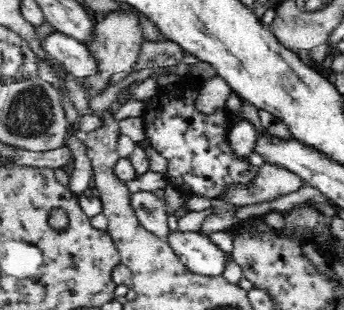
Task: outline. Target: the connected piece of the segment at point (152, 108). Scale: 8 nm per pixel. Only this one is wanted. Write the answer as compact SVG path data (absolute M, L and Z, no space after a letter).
M191 81L191 87L182 91L177 98L159 90L147 100L144 111L145 131L152 147L168 162L166 173L169 182L179 188L188 198L192 193L214 200L219 198L224 186L238 182L249 182L257 174L258 167L247 165L227 151L225 135L228 131L225 110L213 115L203 115L193 106L193 97L199 83Z

